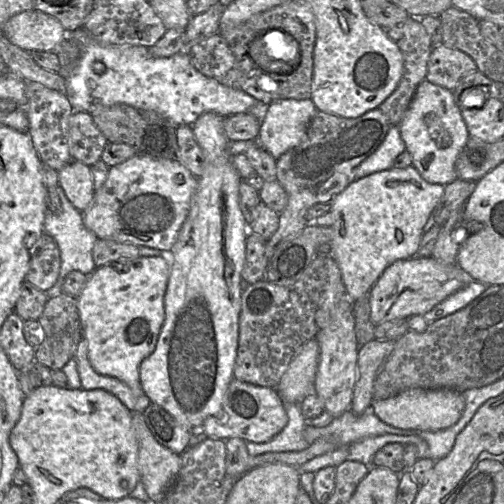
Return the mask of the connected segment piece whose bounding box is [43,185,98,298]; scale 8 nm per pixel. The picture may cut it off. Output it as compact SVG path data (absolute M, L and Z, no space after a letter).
M60 185L56 188L56 193L62 206L62 212L60 214L55 214L49 209L47 210L44 219L44 232L53 237L58 244L61 264L59 277L56 283L47 291L43 291L48 298L55 297L63 293L62 285L69 272L76 270L85 275L90 275L96 268L93 261L92 250L94 243L98 238L84 225L82 213L78 211L67 199Z

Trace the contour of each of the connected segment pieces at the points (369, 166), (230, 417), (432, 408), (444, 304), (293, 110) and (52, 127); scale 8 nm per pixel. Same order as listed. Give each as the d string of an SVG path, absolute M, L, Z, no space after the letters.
M391 126L379 147L355 169L355 180L393 168L393 163L405 148L399 127Z
M233 378L218 413L206 418L201 428L192 430L192 434L202 431L204 436L212 439L237 437L245 442L265 443L277 436L287 423L286 403L275 388L256 386Z
M411 388L383 400L375 400L371 407L384 422L401 429L438 431L454 425L462 416L465 399L462 392L439 389Z
M478 281L469 283L436 305L432 310L425 313L423 315L424 320L428 323L432 323L461 310L479 297L487 287L486 284Z
M310 98L276 101L269 105L256 141L277 160L283 153L301 143L317 111Z
M25 82L27 102L23 108L29 122L28 134L42 163L59 171L73 160L68 145L68 124L74 112L73 106L66 94L49 89L38 82Z

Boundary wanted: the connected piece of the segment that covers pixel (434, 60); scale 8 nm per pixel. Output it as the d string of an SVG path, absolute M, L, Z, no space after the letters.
M441 43L432 48L426 79L452 91L463 76L475 70L477 66L469 55Z

